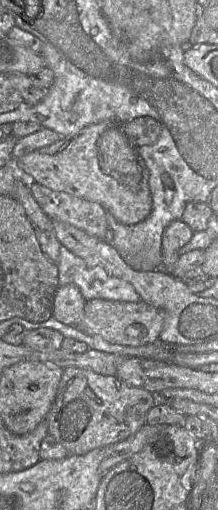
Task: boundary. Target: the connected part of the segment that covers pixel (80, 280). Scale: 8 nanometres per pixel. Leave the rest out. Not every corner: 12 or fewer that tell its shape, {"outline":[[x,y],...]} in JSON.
{"outline":[[63,245],[59,286],[75,284],[86,302],[140,301],[129,282],[89,266]]}

